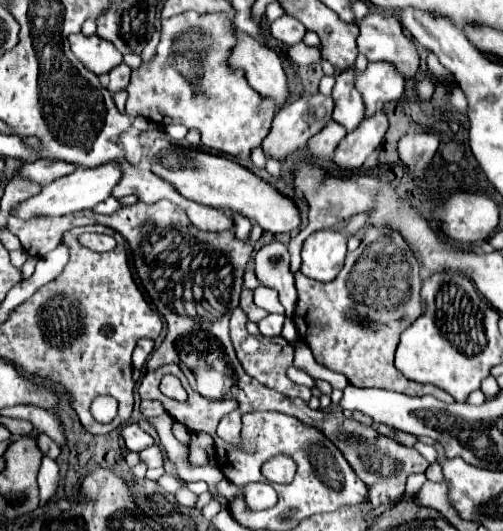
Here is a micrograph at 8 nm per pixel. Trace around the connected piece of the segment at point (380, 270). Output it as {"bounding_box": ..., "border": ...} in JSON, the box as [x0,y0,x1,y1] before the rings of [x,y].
{"bounding_box":[293,227,455,403],"border":[[[367,227],[361,245],[353,253],[347,253],[345,267],[341,269],[335,281],[319,283],[297,271],[295,283],[297,283],[299,299],[293,321],[301,341],[313,351],[317,363],[325,365],[331,371],[343,373],[347,381],[355,387],[381,387],[405,395],[433,395],[445,403],[455,401],[447,391],[441,391],[435,385],[421,385],[407,379],[393,365],[393,355],[399,343],[399,335],[421,315],[419,261],[415,257],[415,251],[409,247],[409,243],[405,243],[399,231],[393,231],[391,227]]]}

